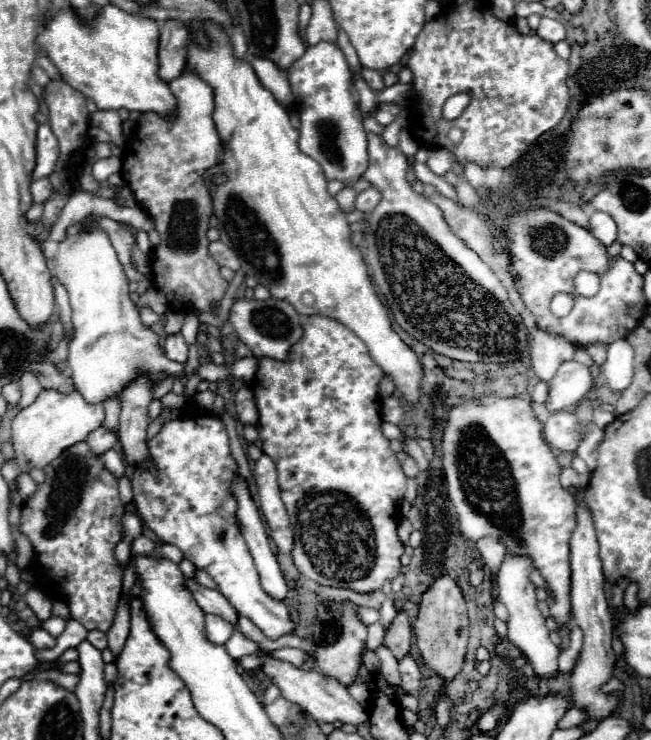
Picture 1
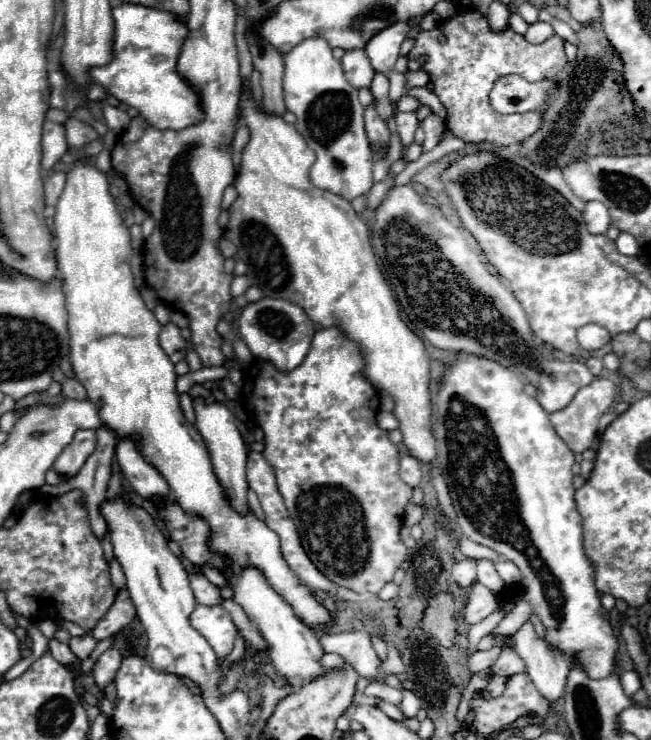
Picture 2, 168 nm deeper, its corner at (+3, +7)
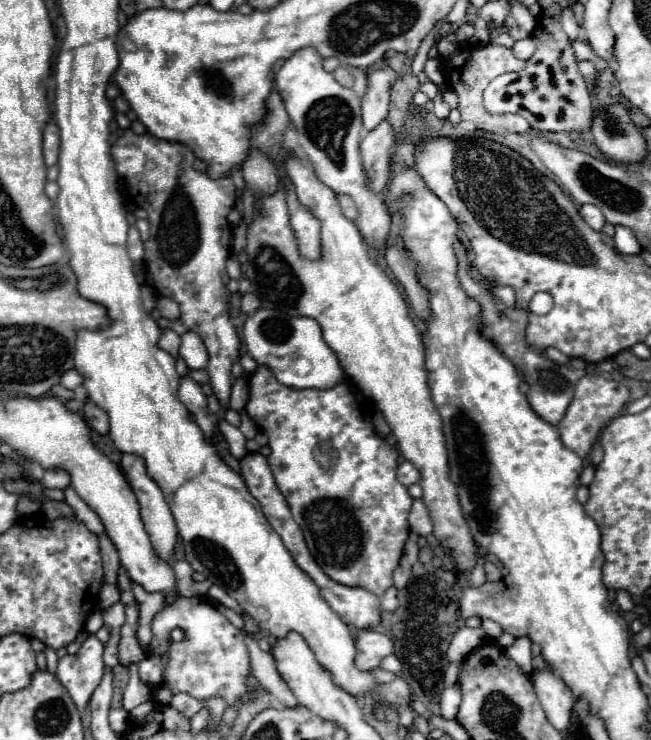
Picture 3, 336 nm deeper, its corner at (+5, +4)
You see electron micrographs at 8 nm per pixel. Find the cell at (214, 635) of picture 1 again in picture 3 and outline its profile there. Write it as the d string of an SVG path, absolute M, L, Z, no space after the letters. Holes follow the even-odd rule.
M179 597L173 605L161 609L153 617L153 641L149 645L149 651L161 655L163 649L169 655L163 683L173 693L185 691L197 699L219 695L227 701L227 705L233 705L249 695L249 651L243 633L205 599ZM175 627L183 629L185 633L185 639L181 643L169 643L169 633Z

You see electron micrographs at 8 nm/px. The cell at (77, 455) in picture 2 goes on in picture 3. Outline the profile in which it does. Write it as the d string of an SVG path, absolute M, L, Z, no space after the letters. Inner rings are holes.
M47 469L41 479L41 485L47 489L65 489L69 483L71 483L71 477L65 469Z

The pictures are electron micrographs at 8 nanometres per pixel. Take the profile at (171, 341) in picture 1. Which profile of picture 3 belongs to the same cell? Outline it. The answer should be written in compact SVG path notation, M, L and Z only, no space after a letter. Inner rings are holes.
M165 329L161 339L159 339L159 347L177 359L179 357L179 347L181 347L181 337L173 329Z

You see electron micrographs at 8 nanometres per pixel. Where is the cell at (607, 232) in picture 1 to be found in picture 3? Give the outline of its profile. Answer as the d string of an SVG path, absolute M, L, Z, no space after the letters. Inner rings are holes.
M581 205L579 207L579 213L581 213L581 217L585 219L585 223L591 229L595 229L595 231L601 231L603 229L605 217L603 217L603 213L601 213L599 207L595 207L595 205Z

